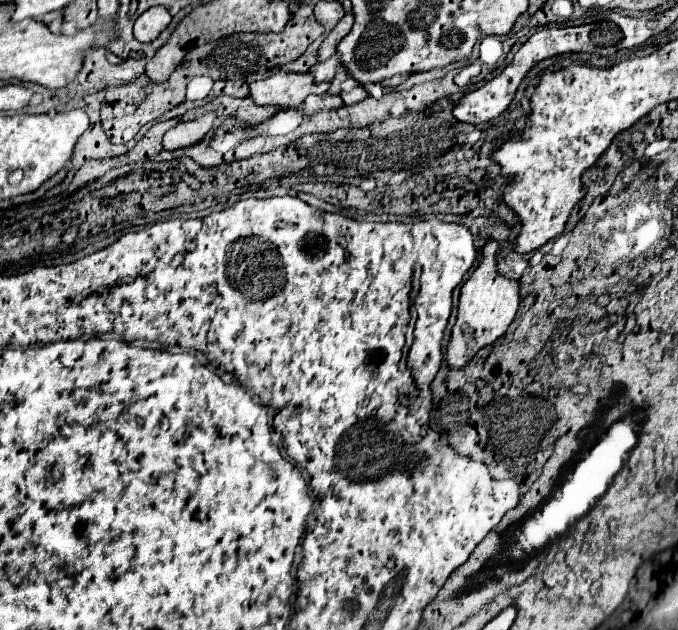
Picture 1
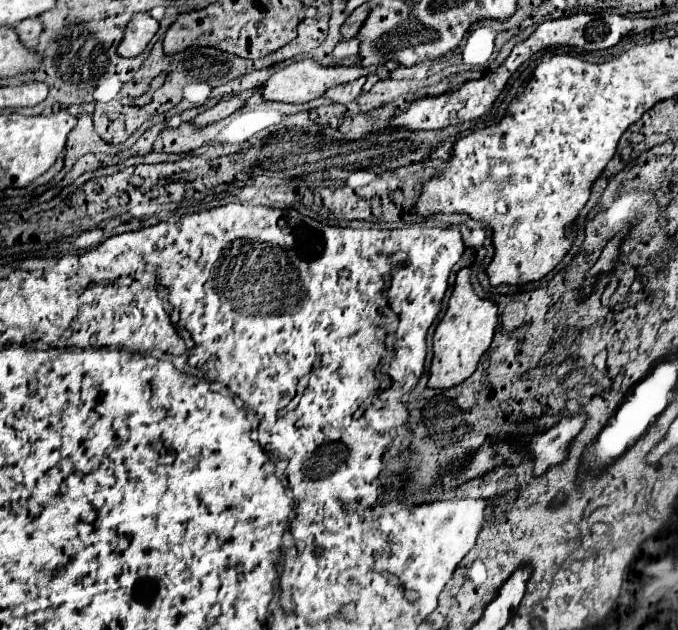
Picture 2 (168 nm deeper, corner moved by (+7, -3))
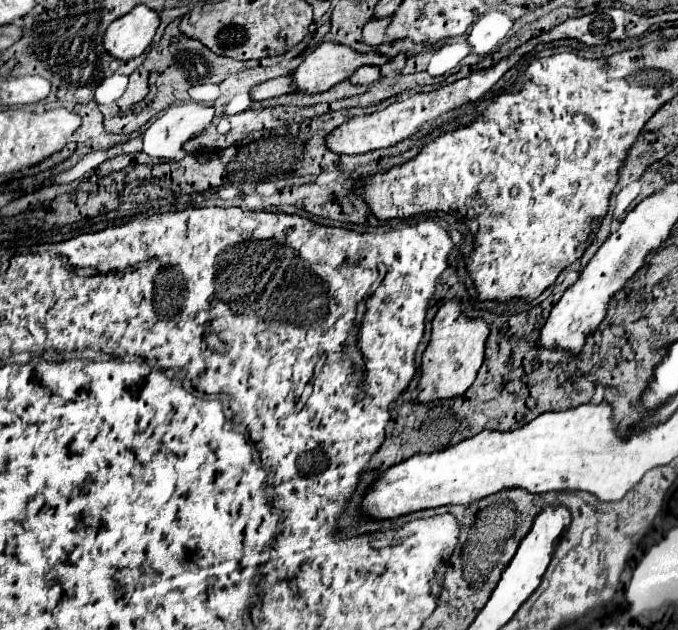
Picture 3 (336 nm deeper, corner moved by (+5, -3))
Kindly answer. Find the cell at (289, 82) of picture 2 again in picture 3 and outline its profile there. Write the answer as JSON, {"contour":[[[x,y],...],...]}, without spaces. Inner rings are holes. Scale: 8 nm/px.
{"contour":[[[320,43],[300,65],[294,73],[290,73],[292,77],[292,83],[294,83],[294,93],[324,93],[328,89],[332,89],[334,85],[346,81],[358,67],[362,65],[384,65],[388,61],[388,57],[380,55],[380,53],[356,53],[352,51],[350,47],[344,47],[344,45],[336,45],[336,43]]]}

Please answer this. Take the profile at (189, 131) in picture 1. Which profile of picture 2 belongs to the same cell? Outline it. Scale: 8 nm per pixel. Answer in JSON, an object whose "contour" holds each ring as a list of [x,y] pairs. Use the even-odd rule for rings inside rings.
{"contour":[[[236,93],[236,95],[226,95],[226,97],[222,97],[214,107],[206,109],[204,113],[200,113],[192,123],[194,123],[196,127],[206,127],[206,125],[210,125],[210,123],[216,123],[216,121],[220,121],[220,119],[236,113],[242,105],[244,105],[244,97],[242,97],[240,93]]]}

